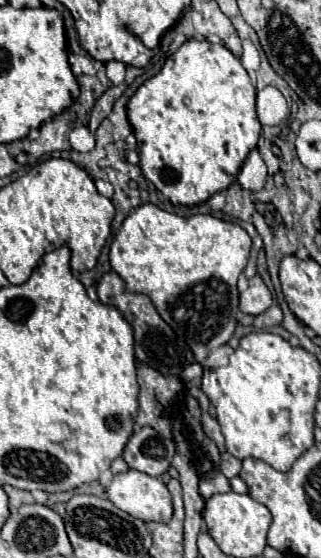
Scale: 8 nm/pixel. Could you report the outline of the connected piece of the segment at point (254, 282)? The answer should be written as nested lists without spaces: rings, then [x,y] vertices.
[[[255,274],[249,280],[249,288],[241,294],[241,302],[239,302],[239,310],[243,314],[251,314],[257,316],[261,312],[265,312],[267,308],[271,308],[273,300],[271,300],[271,292],[269,288],[263,284],[263,280]]]

